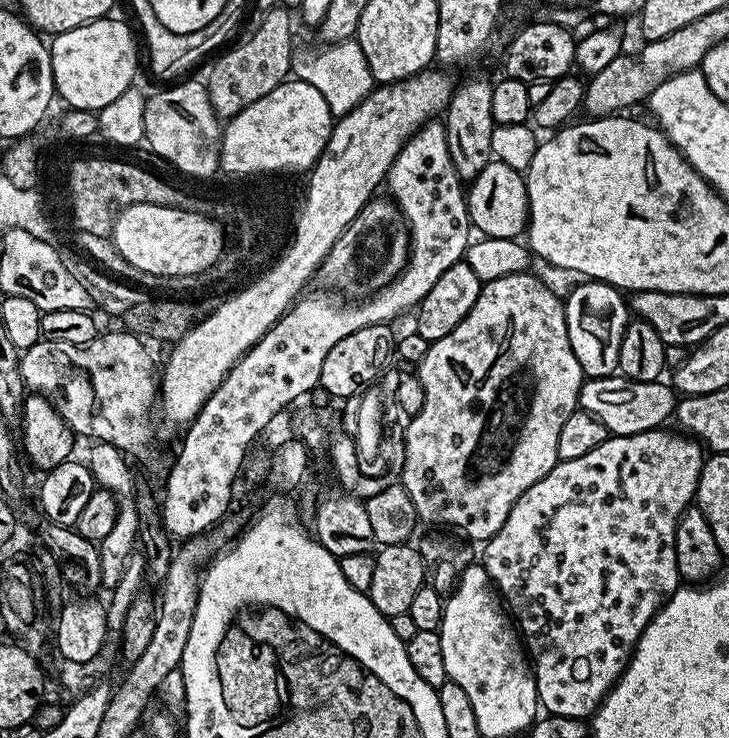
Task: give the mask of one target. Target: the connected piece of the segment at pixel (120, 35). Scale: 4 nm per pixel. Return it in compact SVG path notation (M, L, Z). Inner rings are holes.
M105 18L90 22L86 26L74 26L74 30L58 32L51 37L50 51L56 96L64 99L68 103L69 109L77 108L99 113L100 109L110 106L110 102L114 102L114 98L118 98L118 94L133 87L135 80L132 79L136 76L136 40L132 37L126 21L112 19Z

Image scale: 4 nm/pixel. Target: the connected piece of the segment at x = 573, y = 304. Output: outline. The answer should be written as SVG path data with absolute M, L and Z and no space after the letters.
M589 280L580 283L564 300L570 346L585 377L611 376L619 366L619 350L630 319L630 308L625 295L612 284Z

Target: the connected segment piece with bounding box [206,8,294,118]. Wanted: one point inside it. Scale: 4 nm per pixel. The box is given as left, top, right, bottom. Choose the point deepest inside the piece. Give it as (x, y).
(260, 64)

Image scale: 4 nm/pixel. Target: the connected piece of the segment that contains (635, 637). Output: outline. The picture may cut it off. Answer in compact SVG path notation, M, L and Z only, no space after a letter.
M661 426L629 436L609 435L608 440L602 442L602 446L590 450L590 454L582 454L582 458L559 461L550 470L550 474L546 474L546 478L534 482L534 486L530 486L530 490L526 490L526 494L522 494L522 498L514 502L510 518L502 522L502 530L498 530L498 534L491 536L483 545L484 569L522 637L522 643L530 657L532 673L536 675L536 698L539 707L549 716L565 716L579 720L591 717L628 667L628 659L631 658L648 623L674 595L677 588L681 587L682 577L676 565L676 527L680 515L696 499L696 487L706 459L706 449L699 439L683 431L667 432L668 430L667 427Z

